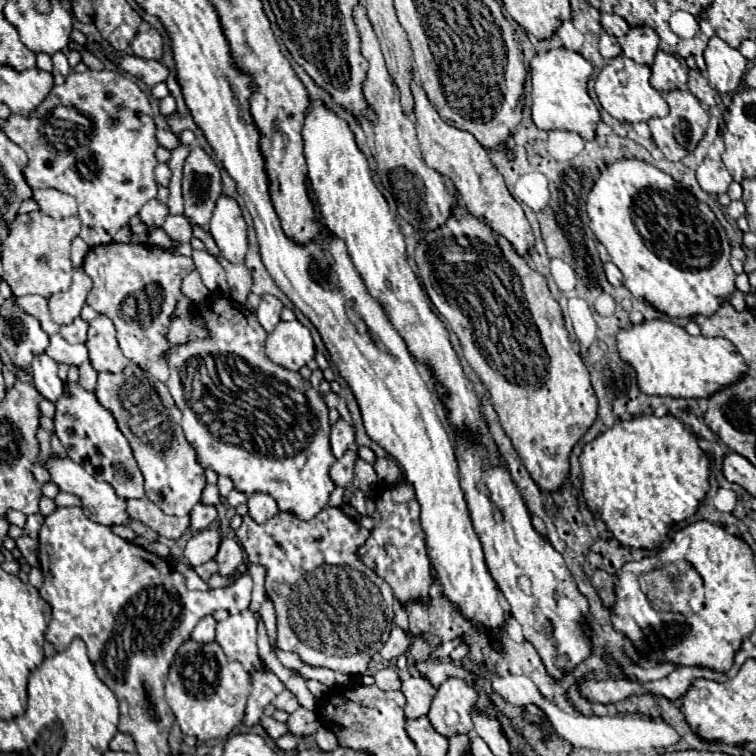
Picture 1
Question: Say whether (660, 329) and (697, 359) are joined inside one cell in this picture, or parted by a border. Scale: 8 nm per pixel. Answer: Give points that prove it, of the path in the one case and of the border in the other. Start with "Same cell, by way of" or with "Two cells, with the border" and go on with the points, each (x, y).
Same cell, by way of (680, 343)

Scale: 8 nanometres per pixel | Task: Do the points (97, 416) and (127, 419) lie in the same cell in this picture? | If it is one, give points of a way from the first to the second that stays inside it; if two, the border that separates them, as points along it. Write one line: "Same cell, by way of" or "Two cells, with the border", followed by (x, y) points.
Two cells, with the border (95, 392), (100, 405), (112, 413), (120, 431), (130, 442), (134, 457), (142, 472)

